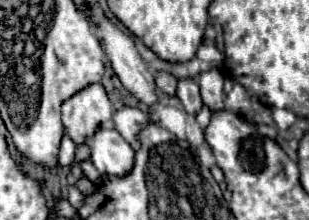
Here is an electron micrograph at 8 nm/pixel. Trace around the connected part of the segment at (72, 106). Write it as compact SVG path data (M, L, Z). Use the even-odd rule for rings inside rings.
M102 83L86 85L62 103L62 123L74 143L88 139L90 133L98 129L98 125L106 123L112 117L112 113L114 107Z

